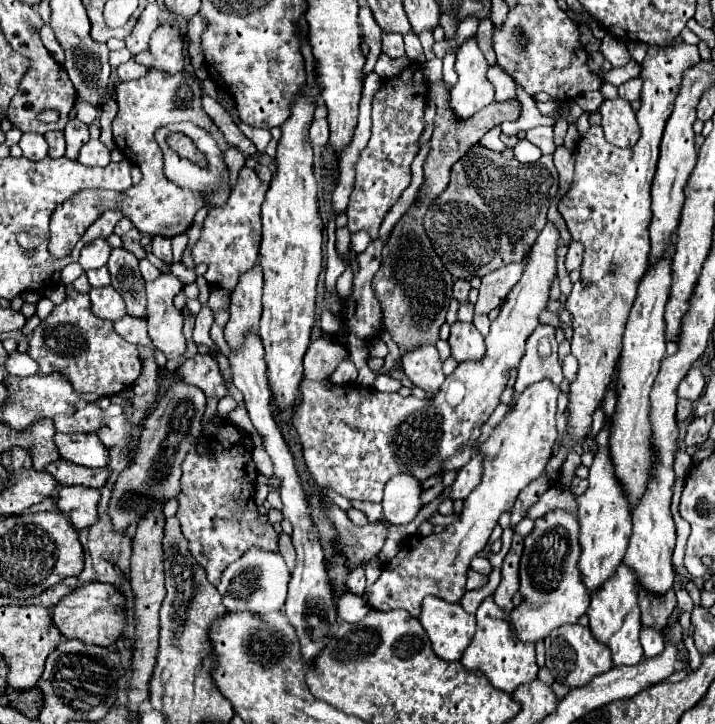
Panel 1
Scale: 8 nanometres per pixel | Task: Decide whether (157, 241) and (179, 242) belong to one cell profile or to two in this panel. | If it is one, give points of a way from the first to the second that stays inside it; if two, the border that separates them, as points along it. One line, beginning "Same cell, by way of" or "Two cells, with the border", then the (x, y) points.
Two cells, with the border (171, 239), (171, 249), (173, 254), (173, 259), (171, 263)

